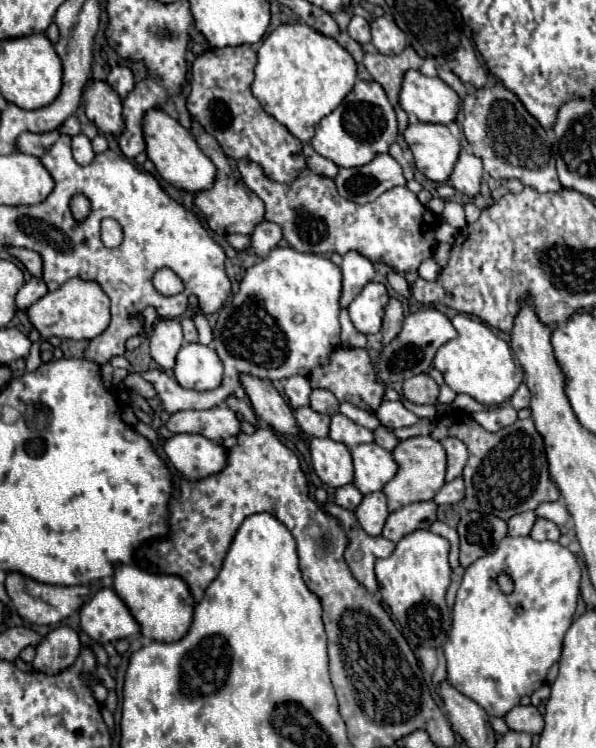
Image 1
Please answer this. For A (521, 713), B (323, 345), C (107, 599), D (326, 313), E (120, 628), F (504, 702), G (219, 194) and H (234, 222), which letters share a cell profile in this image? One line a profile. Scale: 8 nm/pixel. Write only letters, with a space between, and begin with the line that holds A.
A
B D
C E
F
G H

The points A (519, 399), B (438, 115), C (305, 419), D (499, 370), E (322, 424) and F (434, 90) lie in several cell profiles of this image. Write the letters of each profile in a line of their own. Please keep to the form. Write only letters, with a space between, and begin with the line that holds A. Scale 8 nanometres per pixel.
A
B F
C E
D

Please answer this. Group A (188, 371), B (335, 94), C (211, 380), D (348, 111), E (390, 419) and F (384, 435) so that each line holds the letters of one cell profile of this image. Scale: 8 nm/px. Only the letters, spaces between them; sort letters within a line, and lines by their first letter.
A C
B
D
E
F

